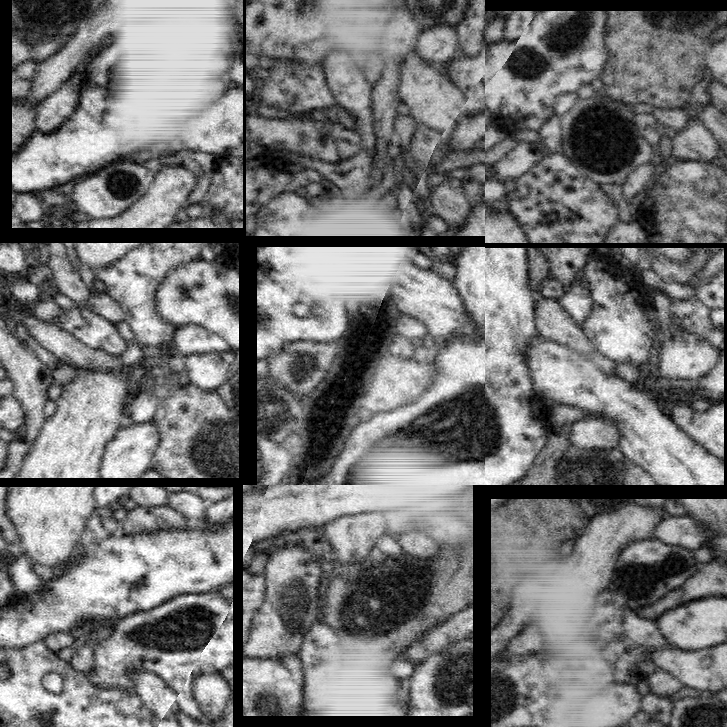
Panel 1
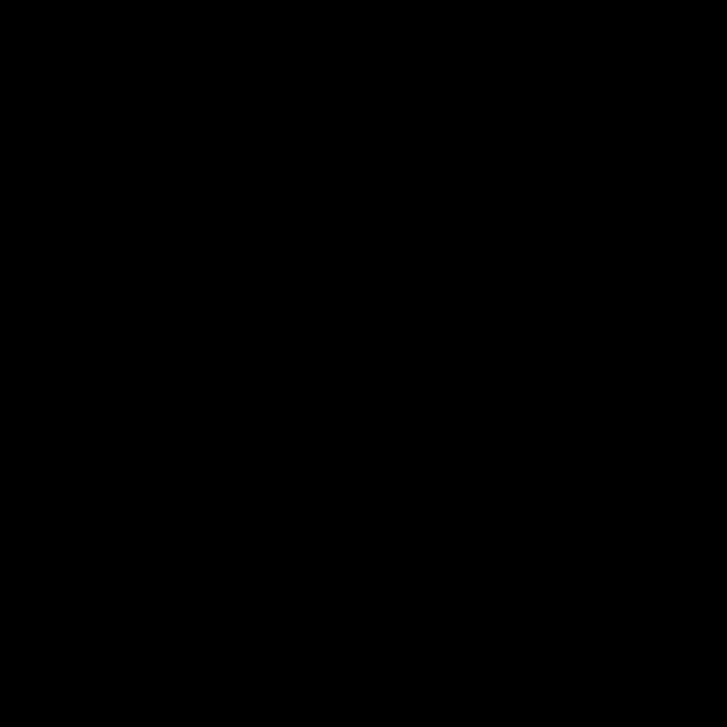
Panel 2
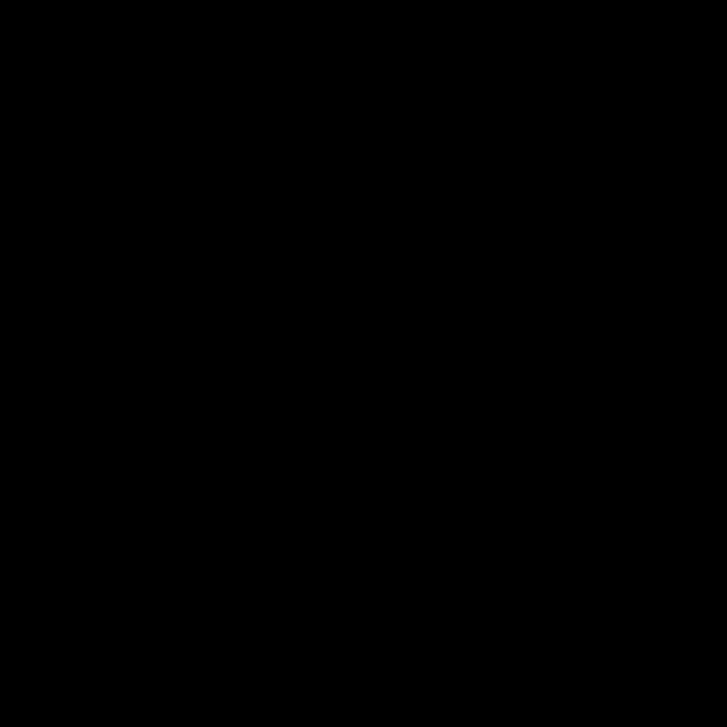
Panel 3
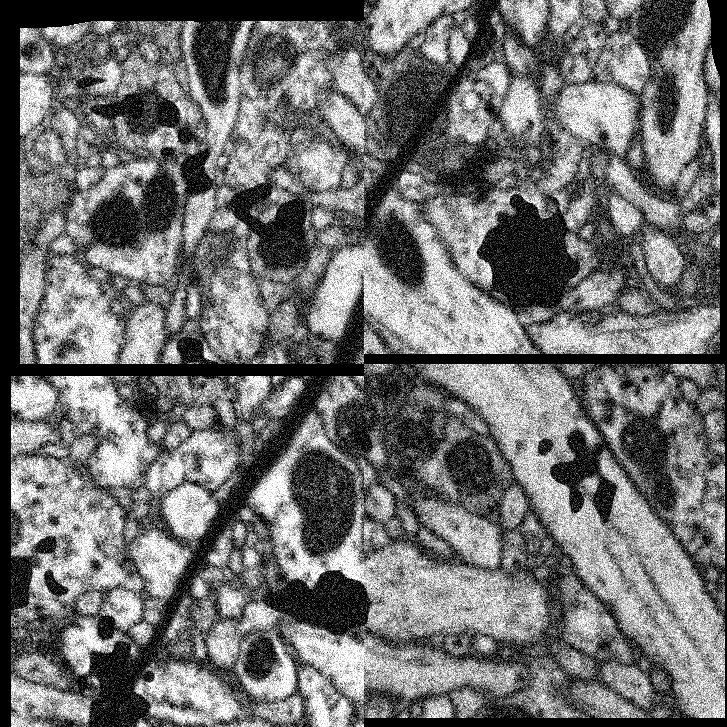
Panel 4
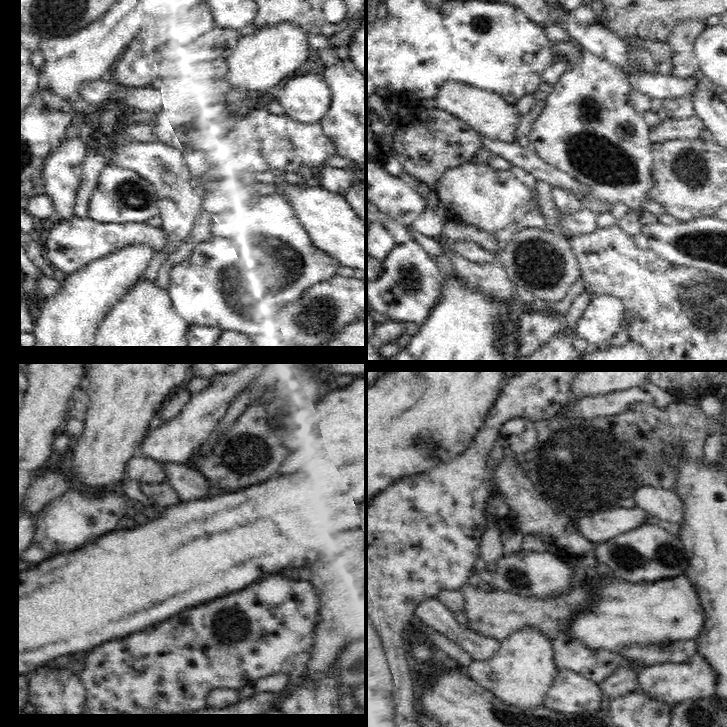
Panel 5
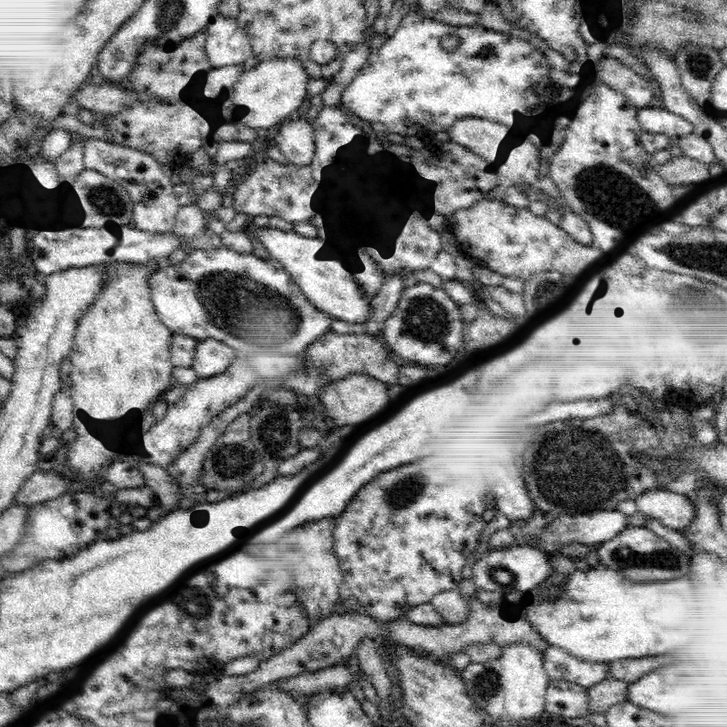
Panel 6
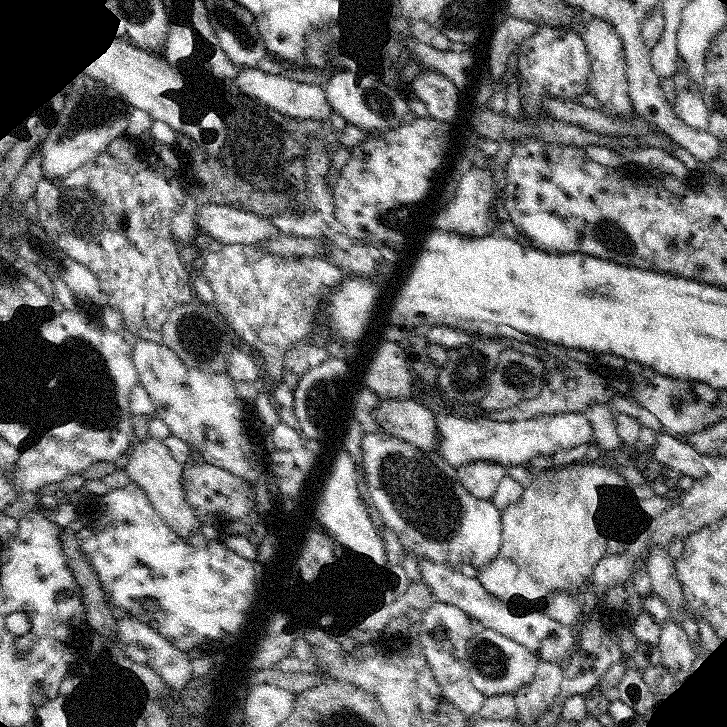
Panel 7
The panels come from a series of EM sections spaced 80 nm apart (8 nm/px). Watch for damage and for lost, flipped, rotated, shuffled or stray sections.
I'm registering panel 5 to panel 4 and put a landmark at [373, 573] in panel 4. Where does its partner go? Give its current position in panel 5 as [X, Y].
[166, 333]

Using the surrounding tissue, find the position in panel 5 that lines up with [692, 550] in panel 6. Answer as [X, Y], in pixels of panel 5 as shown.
[695, 546]

